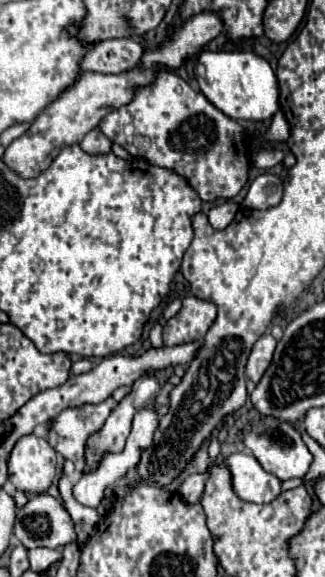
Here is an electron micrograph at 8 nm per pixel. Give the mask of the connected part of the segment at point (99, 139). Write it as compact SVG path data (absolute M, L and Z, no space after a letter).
M94 128L82 138L80 148L88 154L108 154L112 150L112 142L98 128Z

